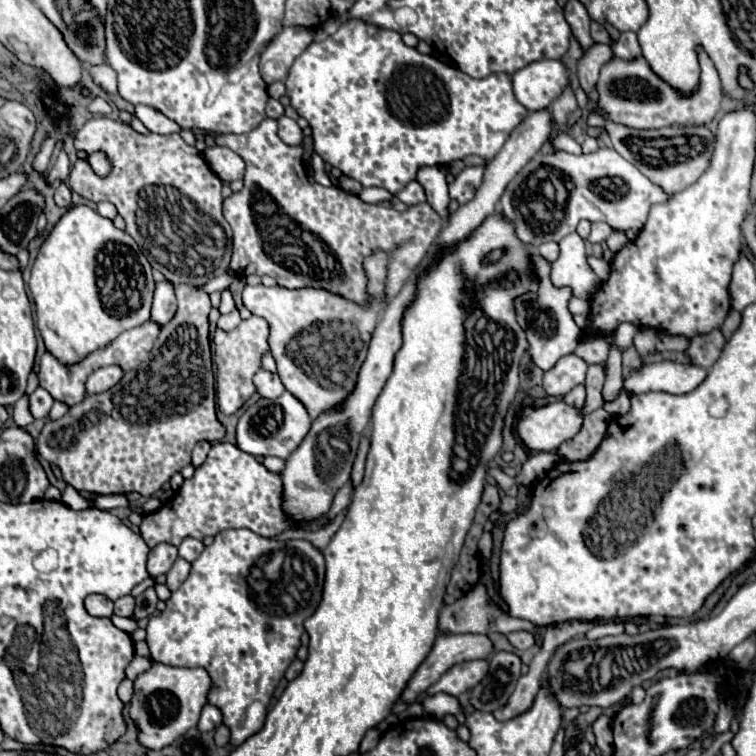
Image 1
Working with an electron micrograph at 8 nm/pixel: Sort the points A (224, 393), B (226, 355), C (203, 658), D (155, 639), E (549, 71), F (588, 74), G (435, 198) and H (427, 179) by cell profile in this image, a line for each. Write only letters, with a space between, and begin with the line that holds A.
A B
C D
E
F
G H

